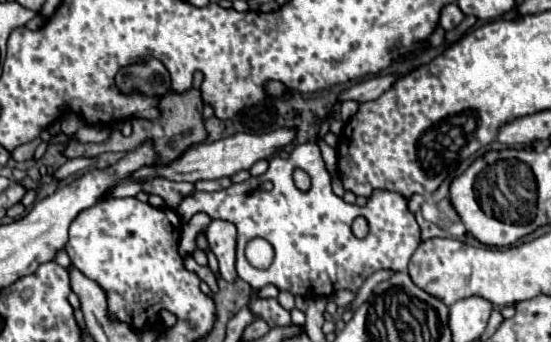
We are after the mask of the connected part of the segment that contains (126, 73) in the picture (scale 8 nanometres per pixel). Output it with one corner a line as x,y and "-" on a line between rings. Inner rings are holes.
144,59
132,67
122,67
116,85
120,91
138,89
144,95
162,95
170,87
170,75
158,59

